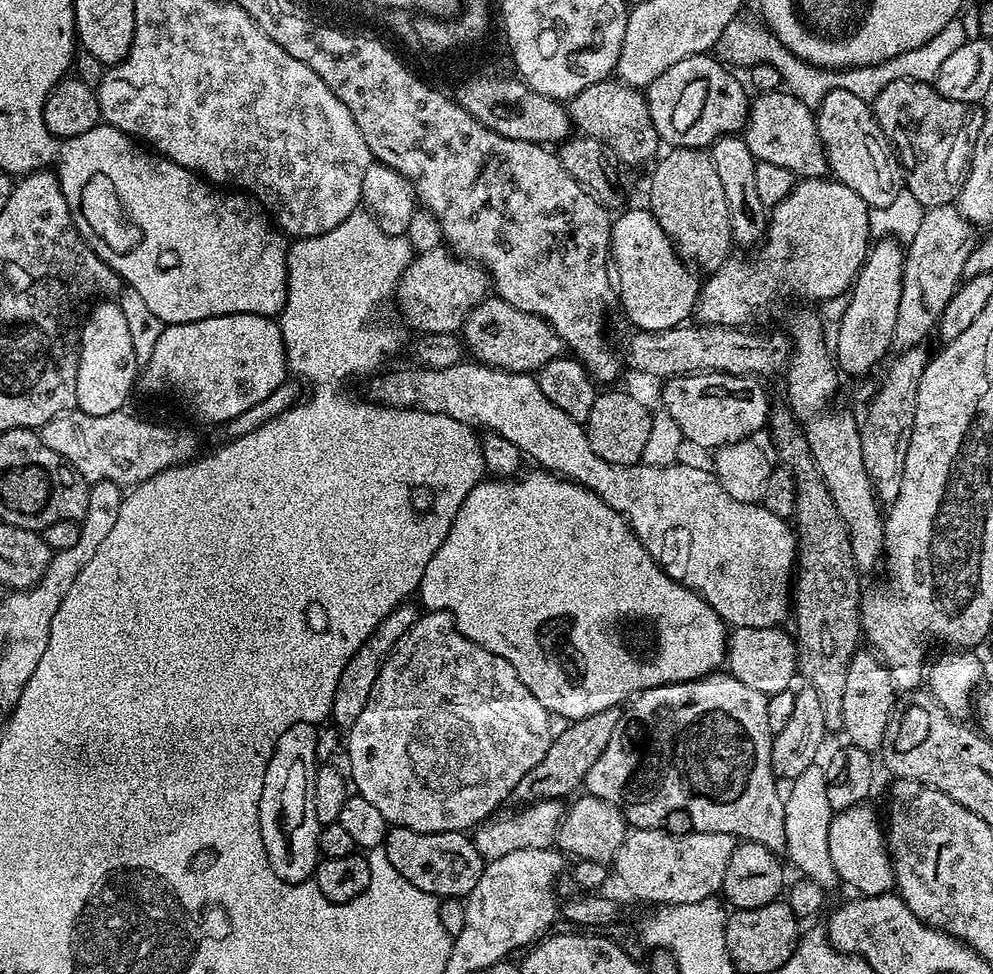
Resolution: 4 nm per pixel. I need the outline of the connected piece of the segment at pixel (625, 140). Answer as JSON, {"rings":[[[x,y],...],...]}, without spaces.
{"rings":[[[609,78],[594,82],[594,86],[586,86],[586,90],[567,101],[566,107],[573,125],[583,135],[601,140],[621,165],[644,164],[648,159],[651,161],[657,155],[656,147],[661,147],[661,138],[650,122],[648,101],[641,89],[630,88]]]}

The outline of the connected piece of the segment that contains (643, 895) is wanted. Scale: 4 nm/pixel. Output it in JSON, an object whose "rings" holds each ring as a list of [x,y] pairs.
{"rings":[[[638,828],[627,833],[621,848],[614,859],[614,876],[624,883],[624,888],[632,896],[645,900],[651,906],[665,904],[689,904],[702,902],[716,896],[723,889],[726,878],[726,866],[737,846],[737,839],[730,834],[717,832],[665,832],[662,828]]]}

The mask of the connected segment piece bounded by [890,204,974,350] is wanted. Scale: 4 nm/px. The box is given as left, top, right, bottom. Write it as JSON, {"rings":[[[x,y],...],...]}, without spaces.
{"rings":[[[943,204],[937,208],[927,209],[922,218],[921,226],[912,241],[906,244],[904,255],[904,272],[901,274],[901,300],[898,310],[894,313],[896,325],[890,328],[891,335],[896,340],[897,349],[915,348],[925,343],[928,335],[933,335],[934,329],[939,325],[942,310],[946,310],[946,302],[956,293],[962,283],[966,258],[973,247],[972,231],[974,225],[952,204]]]}

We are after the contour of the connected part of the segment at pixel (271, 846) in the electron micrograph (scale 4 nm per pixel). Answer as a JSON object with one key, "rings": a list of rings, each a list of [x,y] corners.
{"rings":[[[289,734],[278,738],[272,751],[270,762],[266,766],[266,778],[262,782],[262,794],[258,802],[258,822],[262,830],[262,846],[266,846],[266,854],[274,874],[291,884],[301,884],[304,880],[313,879],[318,861],[321,859],[318,850],[318,834],[321,824],[314,814],[314,778],[318,763],[315,756],[315,735],[296,736]]]}

